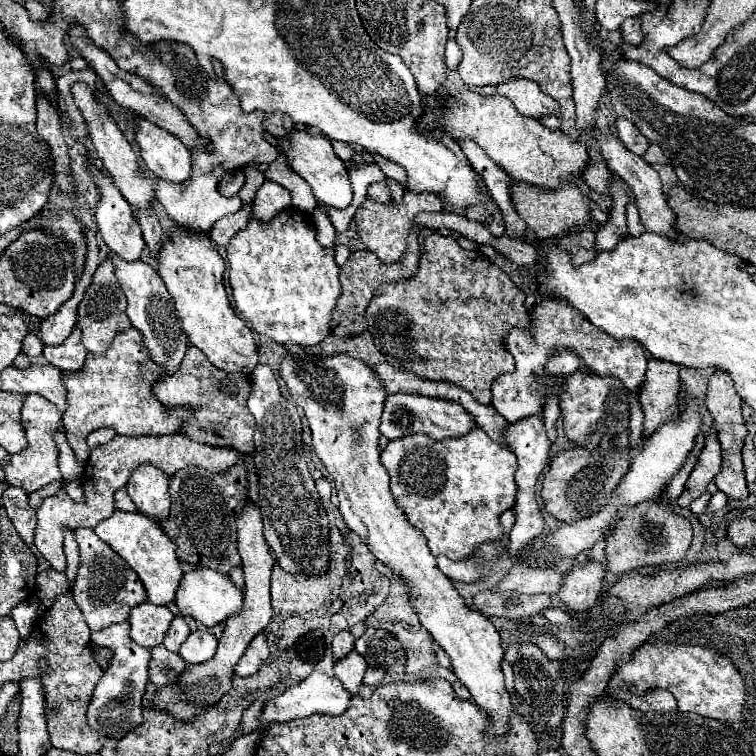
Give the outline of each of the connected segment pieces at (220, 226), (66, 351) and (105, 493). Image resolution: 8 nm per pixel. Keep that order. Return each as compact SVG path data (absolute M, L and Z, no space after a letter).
M244 205L238 213L218 219L218 221L214 223L214 227L212 227L212 237L210 237L210 239L214 241L214 245L218 245L218 247L228 245L228 241L230 241L240 229L246 227L246 223L248 223L248 219L250 219L250 211L252 211L252 207L250 207L250 205Z
M74 329L62 343L56 346L44 346L43 356L58 369L78 371L84 365L86 349L80 341L80 329Z
M182 433L178 435L146 435L146 437L126 437L126 435L114 435L108 443L98 445L94 451L90 451L90 459L86 461L84 467L84 499L80 503L72 501L64 489L60 489L56 495L46 497L44 503L36 509L38 515L38 525L36 525L36 537L34 537L34 547L42 557L48 559L48 563L56 571L66 569L64 553L62 553L62 541L64 541L64 531L78 529L78 527L90 527L94 529L100 521L108 519L114 513L114 493L128 483L128 477L136 469L136 465L150 463L158 469L162 469L168 477L172 477L178 469L186 465L200 465L210 469L212 473L222 473L234 461L238 461L240 455L234 449L226 447L212 447L208 443L194 441Z

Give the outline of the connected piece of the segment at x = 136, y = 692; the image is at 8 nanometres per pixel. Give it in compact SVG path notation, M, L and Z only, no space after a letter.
M130 623L110 625L98 633L91 633L90 641L93 647L112 649L114 657L110 661L110 667L94 687L86 717L90 727L98 731L102 737L122 739L126 733L130 733L134 727L142 723L142 695L148 683L150 651L130 639Z

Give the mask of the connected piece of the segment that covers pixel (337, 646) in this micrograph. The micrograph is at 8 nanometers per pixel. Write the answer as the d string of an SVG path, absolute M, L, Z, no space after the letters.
M348 629L338 631L338 633L334 635L334 641L332 641L332 651L334 651L334 657L336 657L336 659L346 657L346 655L354 649L354 641L356 641L356 637L354 637Z

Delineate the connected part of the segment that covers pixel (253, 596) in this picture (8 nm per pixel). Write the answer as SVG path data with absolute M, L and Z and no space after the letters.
M248 501L242 509L242 515L236 517L236 527L238 527L238 553L242 557L242 569L246 575L246 587L244 587L244 607L242 613L236 613L234 617L228 617L224 633L218 643L216 655L202 663L202 665L188 665L186 673L180 677L180 681L166 691L158 691L154 705L158 709L170 711L178 719L192 719L198 715L202 709L214 705L222 695L226 695L232 687L232 677L234 677L234 665L236 661L244 655L246 647L250 641L266 629L266 625L272 619L272 607L270 607L270 575L272 575L272 553L270 547L264 539L262 531L262 517L258 505Z

